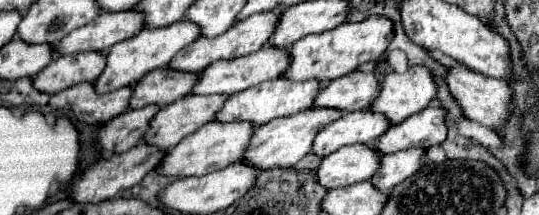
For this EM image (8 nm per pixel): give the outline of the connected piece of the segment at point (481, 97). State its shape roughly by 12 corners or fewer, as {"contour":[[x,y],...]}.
{"contour":[[465,65],[443,81],[467,119],[501,131],[511,105],[505,81]]}

